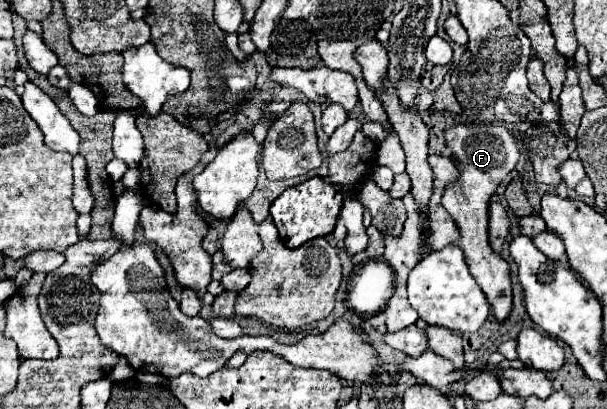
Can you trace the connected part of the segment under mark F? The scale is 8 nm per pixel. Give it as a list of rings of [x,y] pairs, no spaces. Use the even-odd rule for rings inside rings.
[[[472,123],[472,125],[456,125],[446,131],[446,143],[452,149],[454,159],[458,159],[460,179],[452,183],[444,197],[442,205],[452,215],[460,229],[460,249],[466,255],[468,267],[476,283],[488,297],[492,311],[498,321],[504,321],[512,309],[512,283],[508,275],[508,263],[490,251],[488,243],[488,201],[502,179],[514,169],[518,161],[518,147],[512,133],[502,125],[486,125],[486,123]]]

